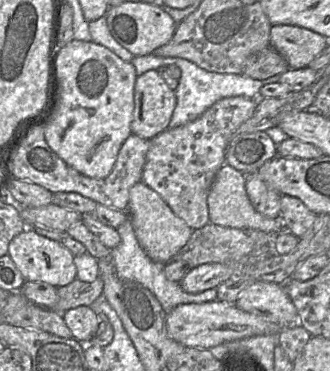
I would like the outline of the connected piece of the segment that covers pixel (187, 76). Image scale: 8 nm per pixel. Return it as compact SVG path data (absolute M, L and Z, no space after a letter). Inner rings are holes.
M150 54L133 57L131 63L136 68L138 76L149 70L157 71L160 67L168 67L170 65L177 65L181 69L181 77L175 90L176 107L167 129L173 129L195 120L210 106L223 98L243 96L250 99L259 99L259 91L263 86L279 81L279 75L269 77L265 80L256 80L243 74L210 72L180 57L163 57Z

